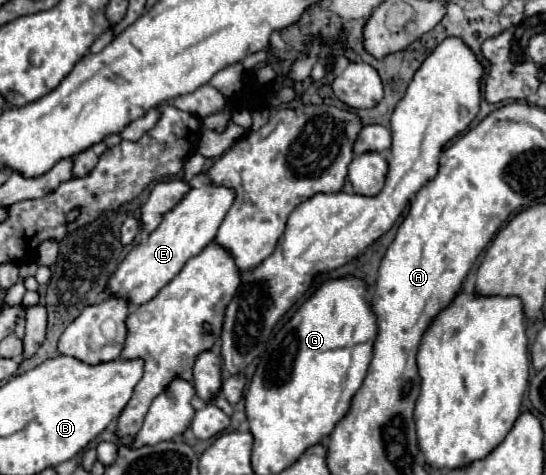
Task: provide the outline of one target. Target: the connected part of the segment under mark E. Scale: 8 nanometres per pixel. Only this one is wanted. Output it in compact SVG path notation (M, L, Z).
M209 180L199 188L191 188L177 202L177 206L163 216L159 228L151 232L143 244L135 246L119 264L119 268L111 274L109 278L111 292L127 298L131 304L137 306L149 302L163 286L167 286L179 274L179 270L185 266L189 258L197 256L207 244L215 240L215 234L233 200L235 190L231 190L229 186L215 186Z

